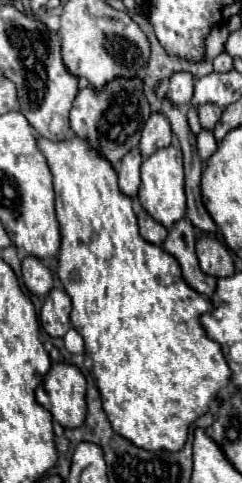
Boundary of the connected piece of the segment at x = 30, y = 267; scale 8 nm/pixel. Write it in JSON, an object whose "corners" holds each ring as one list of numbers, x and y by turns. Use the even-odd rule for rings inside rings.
{"corners":[[28,255,22,261,22,277,26,287,34,293,34,295,48,295,48,291,52,289,52,273,50,269,36,257]]}

